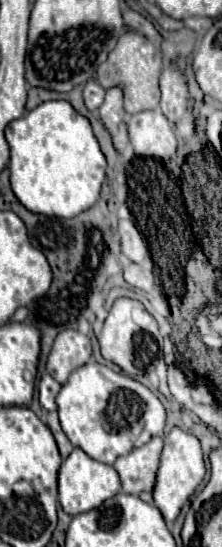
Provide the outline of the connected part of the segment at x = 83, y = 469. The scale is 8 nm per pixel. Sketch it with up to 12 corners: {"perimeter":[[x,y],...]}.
{"perimeter":[[78,447],[60,465],[58,501],[68,515],[120,491],[116,469]]}

